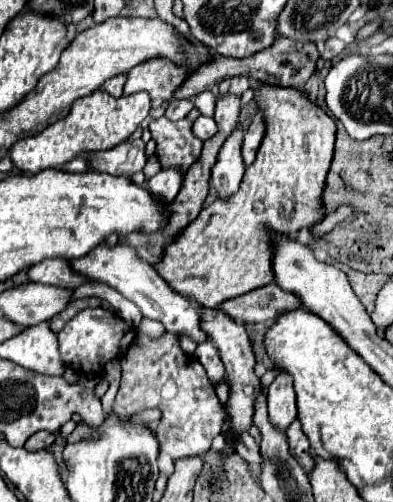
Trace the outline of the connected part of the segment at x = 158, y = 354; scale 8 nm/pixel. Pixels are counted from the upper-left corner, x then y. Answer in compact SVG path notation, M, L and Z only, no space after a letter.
M139 334L125 352L121 366L123 380L115 396L113 412L119 418L131 418L147 408L161 410L163 416L155 430L159 456L171 458L173 462L159 462L159 470L169 478L174 471L175 460L203 456L211 448L213 438L221 434L223 428L223 404L219 404L215 386L209 382L201 362L195 356L185 354L179 346L179 338L173 334L165 334L157 340Z

